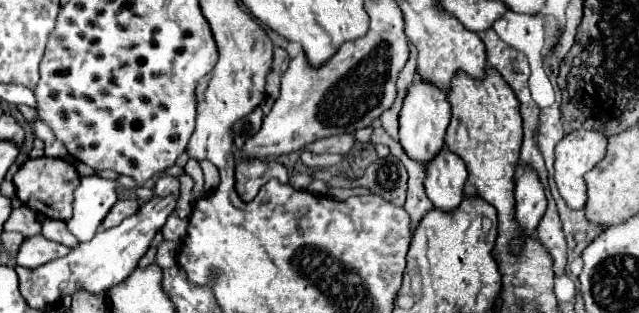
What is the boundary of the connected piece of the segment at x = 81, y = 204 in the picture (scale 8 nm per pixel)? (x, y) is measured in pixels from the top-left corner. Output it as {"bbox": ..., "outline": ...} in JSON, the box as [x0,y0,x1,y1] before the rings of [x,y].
{"bbox":[66,175,118,241],"outline":[[[98,175],[80,181],[80,187],[74,191],[74,213],[66,221],[66,227],[80,241],[90,241],[110,207],[118,201],[118,183],[100,179]]]}

